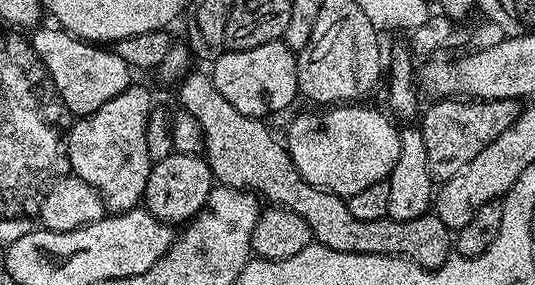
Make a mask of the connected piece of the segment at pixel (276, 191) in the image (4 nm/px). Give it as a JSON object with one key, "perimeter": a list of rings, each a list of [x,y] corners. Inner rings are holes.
{"perimeter":[[[187,74],[186,78],[177,84],[178,104],[181,110],[192,113],[196,121],[200,121],[200,129],[204,129],[204,158],[213,173],[215,180],[223,187],[235,187],[241,191],[253,191],[267,204],[275,207],[283,207],[296,217],[302,217],[308,223],[308,229],[312,229],[314,242],[324,245],[333,251],[340,253],[360,253],[361,255],[398,255],[402,259],[411,259],[416,265],[433,269],[444,265],[452,254],[452,232],[449,227],[440,221],[440,217],[433,213],[427,213],[416,217],[412,221],[396,221],[392,218],[384,218],[380,221],[360,221],[352,217],[348,209],[346,199],[340,195],[333,195],[331,191],[320,187],[308,185],[300,177],[290,154],[285,146],[265,126],[263,120],[256,117],[242,115],[240,109],[235,109],[230,102],[221,96],[216,85],[210,80],[209,74]]]}

